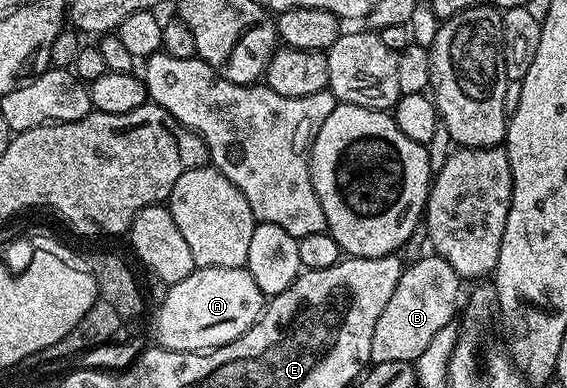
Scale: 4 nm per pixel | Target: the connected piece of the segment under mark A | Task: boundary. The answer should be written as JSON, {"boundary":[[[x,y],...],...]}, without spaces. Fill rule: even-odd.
{"boundary":[[[202,266],[186,280],[167,287],[156,314],[155,345],[164,350],[199,354],[230,344],[251,328],[264,310],[266,295],[254,284],[254,276],[244,266],[218,268]]]}

